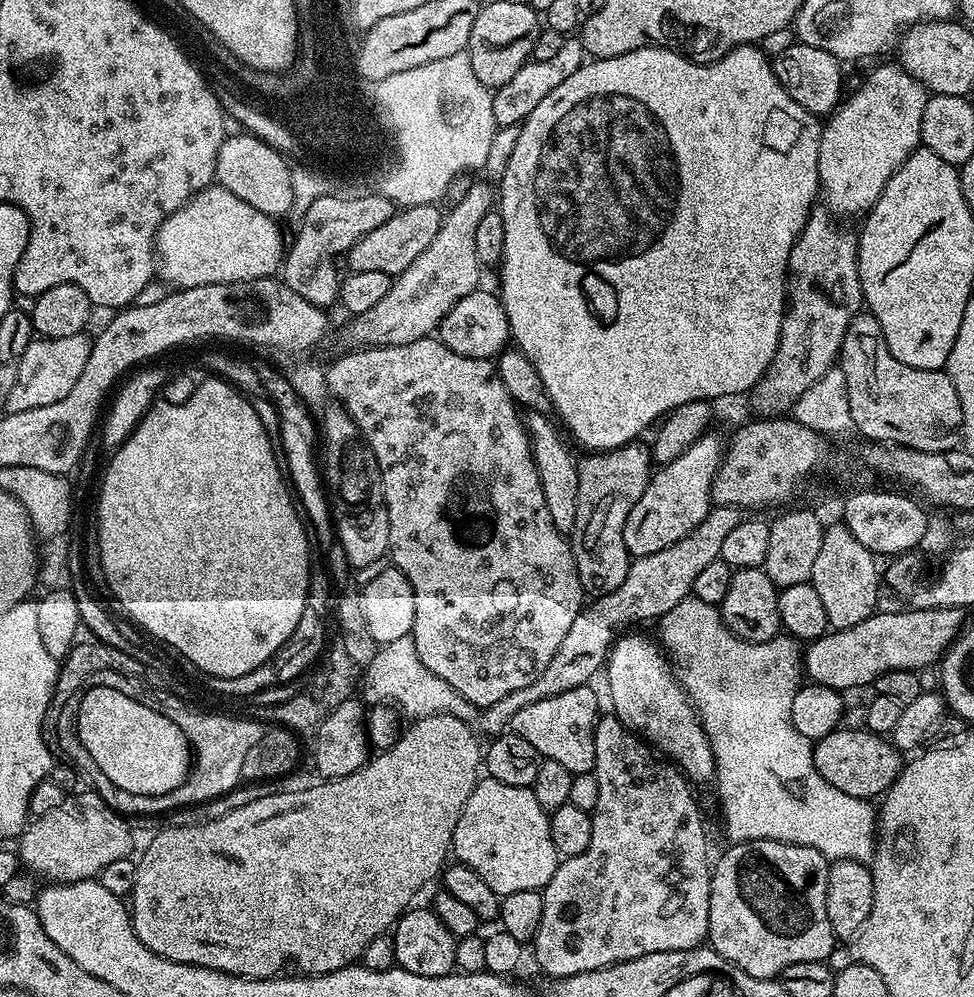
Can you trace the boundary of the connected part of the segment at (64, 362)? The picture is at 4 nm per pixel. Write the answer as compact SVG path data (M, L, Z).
M84 332L70 334L70 338L45 340L34 338L30 346L26 346L26 354L16 361L18 382L14 382L14 390L10 398L6 398L6 409L10 412L34 410L38 406L50 406L50 402L58 402L74 390L74 382L82 378L82 370L86 370L86 362L90 358L92 340Z

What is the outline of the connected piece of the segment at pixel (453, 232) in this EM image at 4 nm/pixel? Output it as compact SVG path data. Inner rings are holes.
M481 183L470 185L452 213L441 219L434 242L430 242L430 246L426 246L426 250L422 250L422 254L418 254L418 258L414 258L414 262L410 262L410 266L393 279L386 298L382 298L382 302L371 310L349 319L350 345L381 348L427 340L439 329L442 318L450 314L459 300L481 287L482 265L474 254L474 233L482 214L494 208L493 185Z

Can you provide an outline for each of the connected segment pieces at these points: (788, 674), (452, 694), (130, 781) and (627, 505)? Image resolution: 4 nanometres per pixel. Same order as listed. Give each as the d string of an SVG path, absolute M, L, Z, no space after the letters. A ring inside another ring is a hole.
M695 598L678 602L678 606L674 606L674 610L670 610L664 616L660 617L658 627L660 627L660 636L658 635L659 643L662 645L663 651L670 657L671 663L679 669L679 681L688 693L691 704L699 716L700 725L704 728L710 746L713 748L713 760L716 763L714 784L720 787L720 812L724 815L724 828L728 831L729 841L777 840L783 844L810 846L822 853L829 862L833 860L871 861L872 853L876 850L876 822L878 819L878 812L874 807L873 801L871 799L851 797L848 794L844 794L837 787L826 782L825 778L820 777L812 761L813 741L806 739L792 728L792 713L788 710L794 706L794 694L802 684L801 645L795 639L789 638L784 634L777 635L775 640L767 640L761 644L751 644L748 640L740 640L736 636L733 636L732 631L724 625L724 618L721 616L717 605L707 604ZM779 708L784 708L784 713L781 716Z
M411 635L397 638L395 642L380 647L378 654L374 654L372 661L363 669L362 690L363 686L363 699L369 705L389 703L405 717L419 718L448 712L452 716L472 722L478 716L477 708L469 700L459 696L449 684L442 682L438 674L426 670L426 666L418 658L418 650Z
M102 685L91 688L79 697L80 706L74 710L76 735L114 786L147 796L161 796L182 786L188 779L193 753L179 726L151 703L143 704Z
M644 442L623 444L621 448L585 455L588 457L578 464L578 518L570 534L570 543L580 584L592 598L618 590L626 578L630 563L624 541L626 518L630 510L634 510L634 502L642 498L642 490L646 490L654 471L649 445L640 443Z

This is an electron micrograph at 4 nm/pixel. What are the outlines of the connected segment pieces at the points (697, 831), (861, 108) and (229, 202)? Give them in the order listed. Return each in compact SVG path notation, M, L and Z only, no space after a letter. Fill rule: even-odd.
M613 714L601 715L596 722L594 758L598 806L591 812L594 834L590 838L590 846L586 846L582 854L561 859L556 873L542 890L542 922L538 926L534 947L541 970L553 978L609 968L611 964L621 964L655 952L699 948L708 938L712 868L710 860L708 864L704 820L692 797L693 785L676 764L657 755ZM626 866L652 868L652 880L646 884L644 898L630 894L630 888L618 888L618 878L626 878L626 874L604 874L604 870L624 870Z
M899 63L880 64L869 74L868 81L823 121L818 150L818 174L823 199L824 196L828 199L827 207L837 217L863 217L876 205L886 182L890 182L902 162L906 162L909 154L921 147L922 110L926 110L929 95L928 89L919 84L905 68L900 67Z
M209 186L160 224L156 235L158 276L179 290L275 277L286 255L286 240L273 217L247 205L221 186Z

